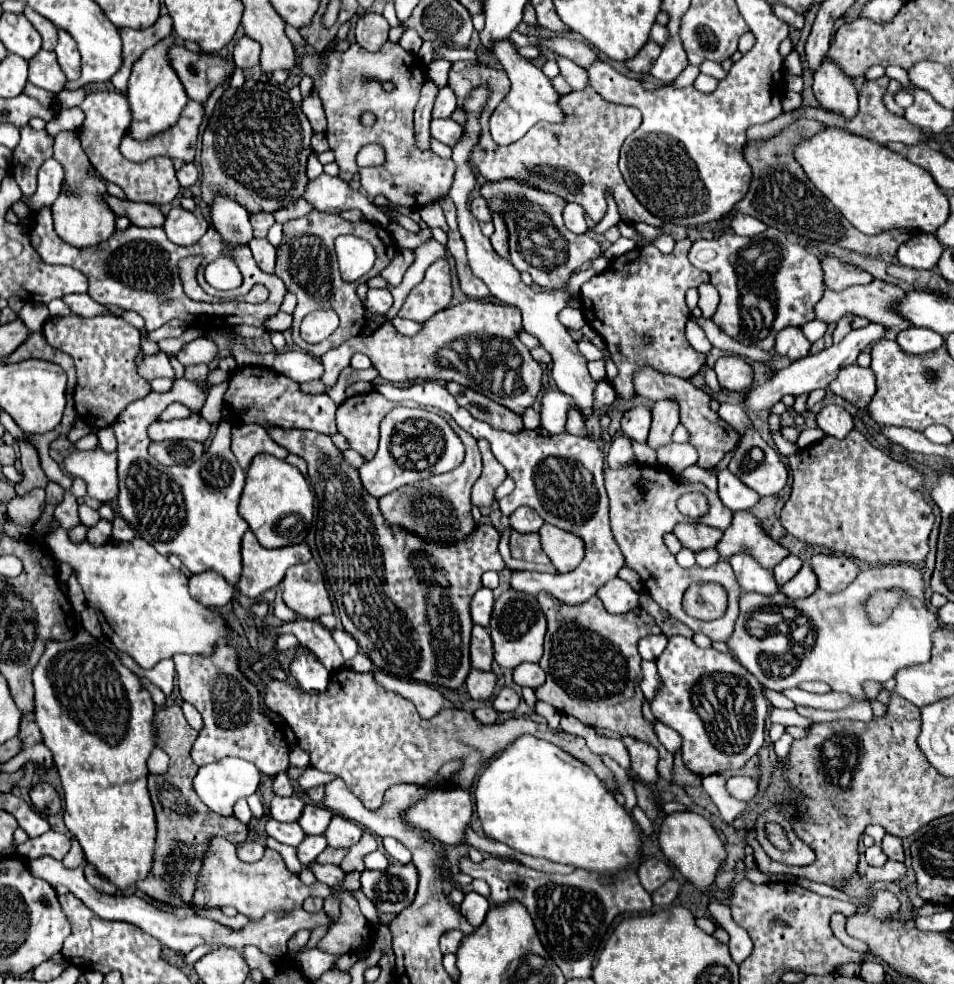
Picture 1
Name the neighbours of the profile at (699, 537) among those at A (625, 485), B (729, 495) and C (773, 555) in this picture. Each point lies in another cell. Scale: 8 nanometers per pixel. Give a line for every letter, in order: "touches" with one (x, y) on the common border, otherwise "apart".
A: touches (711, 526)
B: apart
C: touches (719, 540)

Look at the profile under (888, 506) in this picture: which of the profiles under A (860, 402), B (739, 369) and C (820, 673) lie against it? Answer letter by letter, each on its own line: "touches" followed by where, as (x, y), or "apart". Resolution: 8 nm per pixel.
A: apart
B: apart
C: touches (895, 564)

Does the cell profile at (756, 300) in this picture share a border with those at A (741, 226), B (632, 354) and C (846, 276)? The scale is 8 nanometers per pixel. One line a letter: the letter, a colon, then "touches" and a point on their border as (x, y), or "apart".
A: touches (747, 236)
B: touches (695, 265)
C: touches (822, 273)

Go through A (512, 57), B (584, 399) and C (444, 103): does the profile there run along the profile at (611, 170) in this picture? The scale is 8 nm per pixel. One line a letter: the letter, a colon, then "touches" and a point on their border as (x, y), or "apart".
A: touches (531, 126)
B: touches (478, 122)
C: touches (455, 97)

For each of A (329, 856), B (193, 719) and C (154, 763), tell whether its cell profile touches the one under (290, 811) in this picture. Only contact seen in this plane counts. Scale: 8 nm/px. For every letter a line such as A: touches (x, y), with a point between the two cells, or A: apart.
A: apart
B: apart
C: apart

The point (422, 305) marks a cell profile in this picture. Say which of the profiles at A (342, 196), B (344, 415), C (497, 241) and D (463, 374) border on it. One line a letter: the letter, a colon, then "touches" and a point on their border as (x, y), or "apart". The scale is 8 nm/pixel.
A: apart
B: apart
C: apart
D: touches (417, 284)

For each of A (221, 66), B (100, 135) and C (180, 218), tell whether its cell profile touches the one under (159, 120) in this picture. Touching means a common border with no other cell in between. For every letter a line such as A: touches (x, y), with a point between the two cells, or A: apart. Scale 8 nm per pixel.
A: touches (175, 72)
B: touches (130, 112)
C: apart

